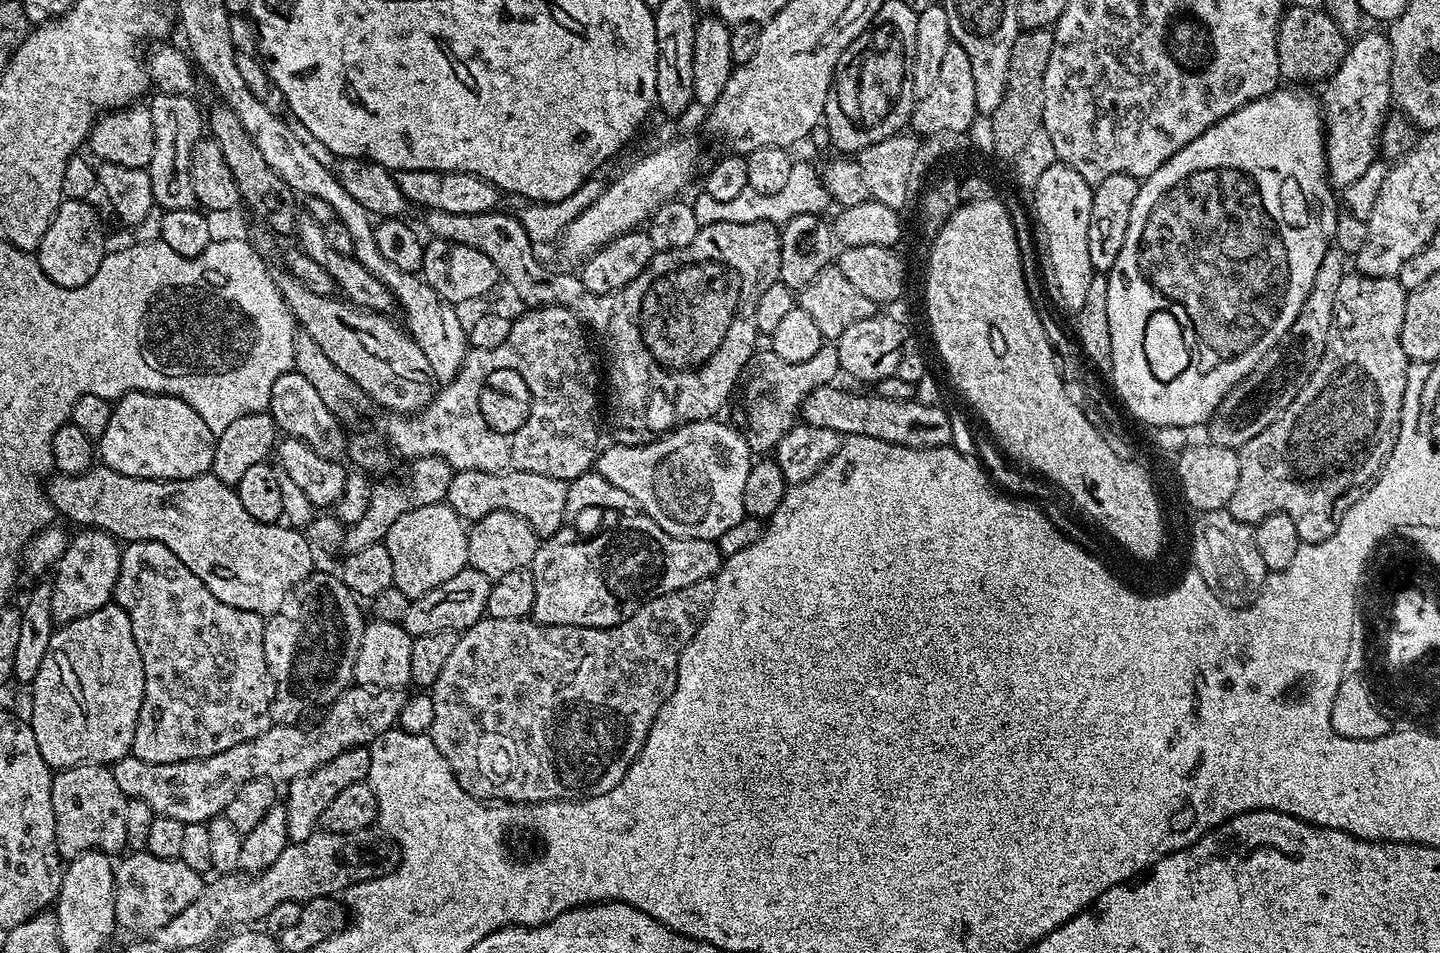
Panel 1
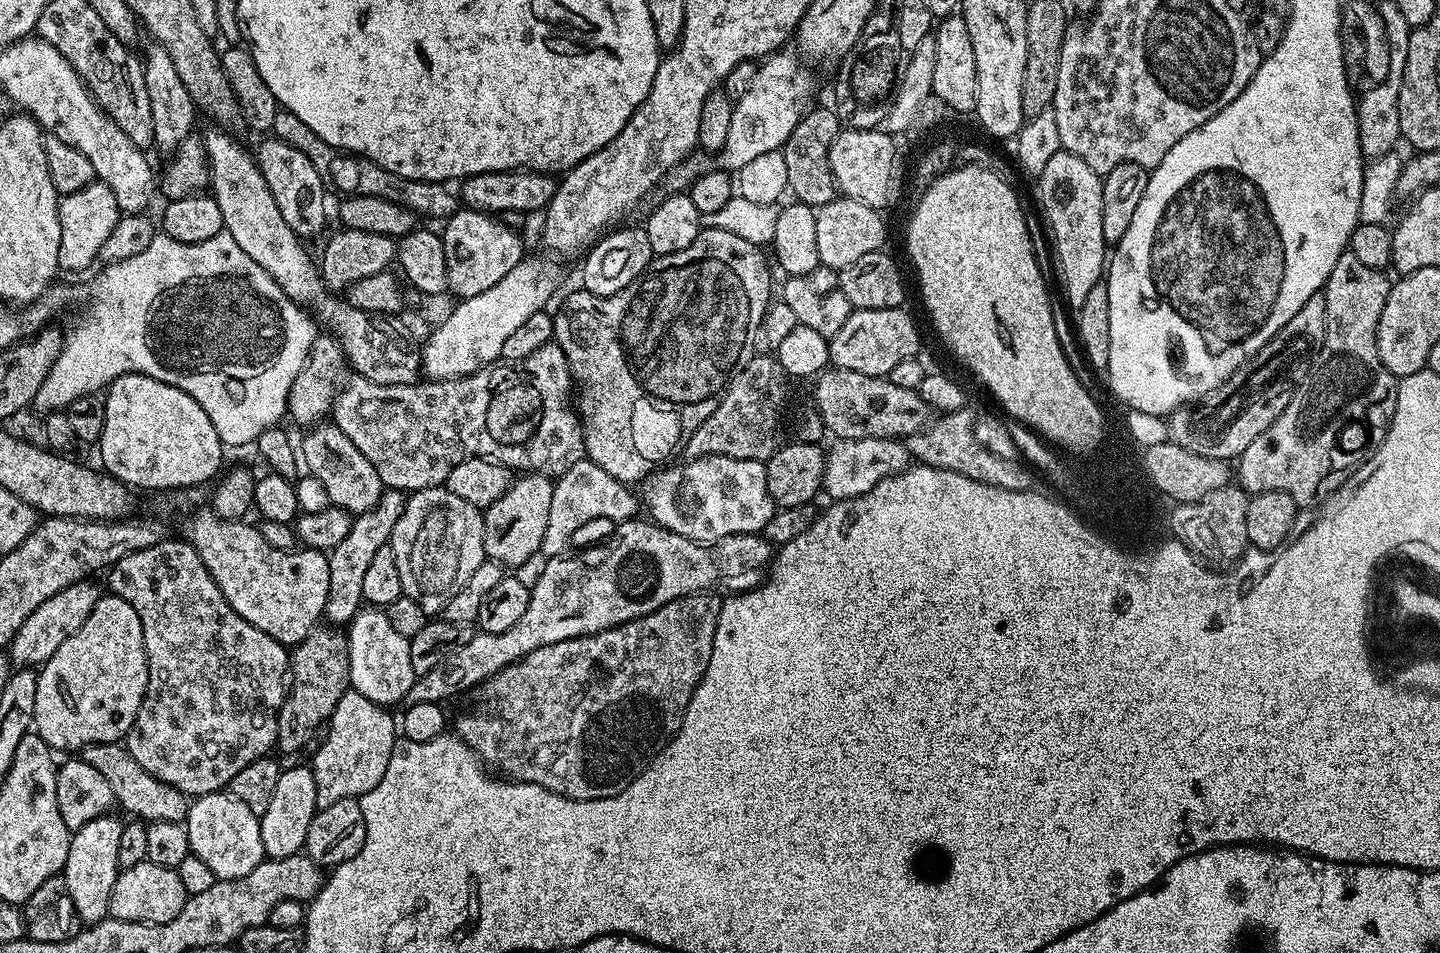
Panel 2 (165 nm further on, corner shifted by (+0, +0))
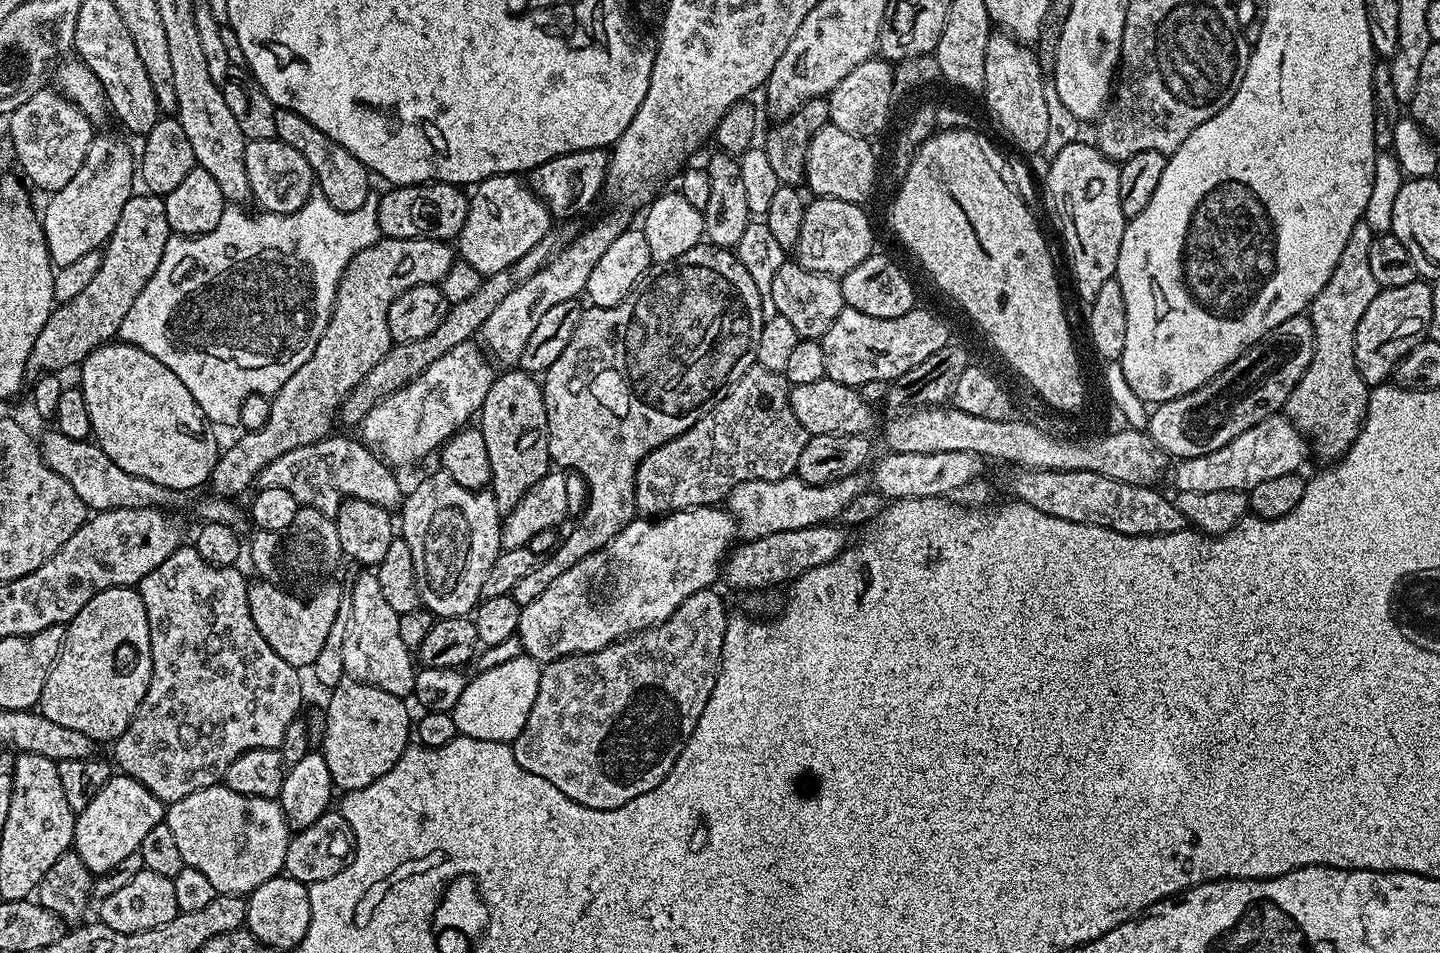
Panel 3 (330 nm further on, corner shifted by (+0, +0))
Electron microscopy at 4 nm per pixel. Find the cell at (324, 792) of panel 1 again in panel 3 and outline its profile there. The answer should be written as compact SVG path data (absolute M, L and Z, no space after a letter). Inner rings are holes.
M351 678L340 680L336 684L335 688L331 689L329 696L332 697L328 700L328 717L324 720L324 745L322 745L322 751L326 758L326 766L330 769L330 778L332 779L333 785L335 785L337 789L344 788L340 790L343 790L345 793L354 794L358 790L369 788L370 782L380 780L382 778L382 774L386 774L389 770L391 770L391 768L393 768L398 762L398 758L402 758L404 756L404 751L410 747L410 729L414 724L414 716L411 716L411 714L408 713L408 708L404 705L407 703L405 703L401 697L390 694L386 690L378 690L378 686L370 686L361 680L354 680Z

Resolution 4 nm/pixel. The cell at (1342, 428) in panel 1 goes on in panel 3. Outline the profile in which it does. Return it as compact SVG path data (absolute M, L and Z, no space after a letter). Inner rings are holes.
M1360 220L1350 230L1350 238L1346 238L1346 246L1342 246L1342 254L1338 258L1338 266L1334 266L1334 274L1330 274L1330 282L1318 290L1310 305L1310 319L1314 326L1314 358L1310 358L1310 366L1306 366L1306 374L1294 386L1290 398L1285 402L1283 411L1298 431L1304 433L1311 447L1321 456L1324 462L1335 462L1347 452L1355 442L1364 425L1364 417L1368 415L1368 394L1370 386L1358 374L1358 366L1354 358L1354 338L1358 330L1358 322L1362 322L1362 314L1366 314L1366 306L1374 302L1380 293L1378 282L1374 282L1374 274L1370 271L1370 242L1373 230L1366 221Z

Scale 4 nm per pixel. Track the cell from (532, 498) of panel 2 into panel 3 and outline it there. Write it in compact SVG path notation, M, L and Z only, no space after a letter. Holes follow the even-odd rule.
M504 370L493 379L490 390L482 402L478 413L478 427L482 434L482 442L486 444L486 454L490 458L492 478L490 491L496 499L501 513L512 511L514 505L523 498L550 471L548 458L548 423L546 422L546 406L541 381L531 372L523 370Z

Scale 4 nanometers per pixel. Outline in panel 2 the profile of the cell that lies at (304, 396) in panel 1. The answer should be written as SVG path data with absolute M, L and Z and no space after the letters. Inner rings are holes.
M331 422L321 423L307 433L302 444L302 464L322 486L326 486L326 494L331 507L341 508L353 514L372 510L385 491L384 483L378 478L378 470L370 466L366 454L342 434L342 430Z

